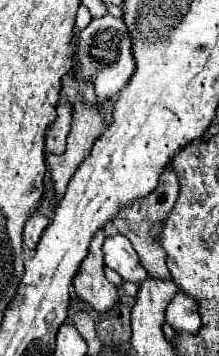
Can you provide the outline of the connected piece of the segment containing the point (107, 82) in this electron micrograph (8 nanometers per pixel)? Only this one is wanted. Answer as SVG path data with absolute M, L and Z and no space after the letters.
M102 16L92 20L82 32L78 42L78 56L76 66L72 68L72 76L76 80L86 80L94 84L96 106L102 106L112 96L116 96L130 80L130 72L134 70L134 58L130 56L130 36L126 32L126 24L122 18Z

